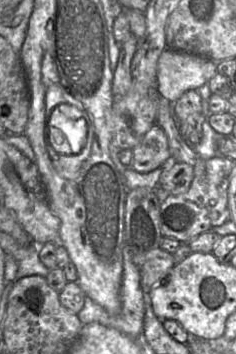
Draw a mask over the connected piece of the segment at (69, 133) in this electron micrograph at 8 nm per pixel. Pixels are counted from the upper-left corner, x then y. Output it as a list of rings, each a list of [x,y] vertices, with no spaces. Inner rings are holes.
[[[60,105],[53,112],[49,128],[54,137],[57,134],[53,131],[57,131],[58,134],[63,135],[64,142],[68,143],[71,149],[70,155],[76,155],[81,152],[86,143],[87,136],[87,124],[82,116],[82,112],[76,107],[70,105]]]

